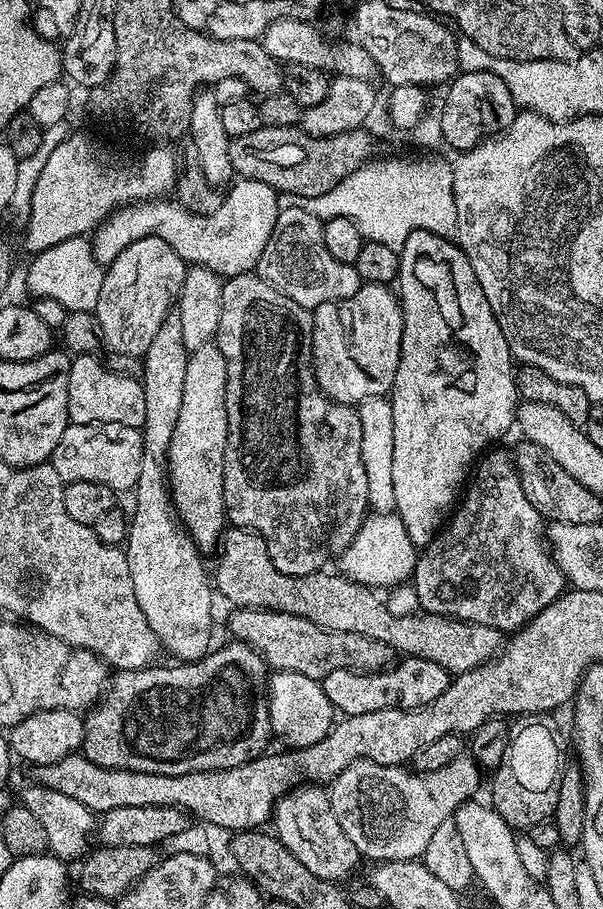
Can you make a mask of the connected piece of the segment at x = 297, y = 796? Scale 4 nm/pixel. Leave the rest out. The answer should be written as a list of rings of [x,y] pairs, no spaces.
[[[315,783],[293,787],[277,800],[275,824],[274,835],[282,841],[286,850],[290,850],[290,854],[294,854],[294,858],[298,858],[298,862],[302,862],[302,866],[306,866],[306,870],[310,870],[310,874],[318,874],[318,878],[344,882],[362,863],[359,850],[350,838],[346,838],[342,826],[338,826],[338,818],[334,818],[327,791]]]

